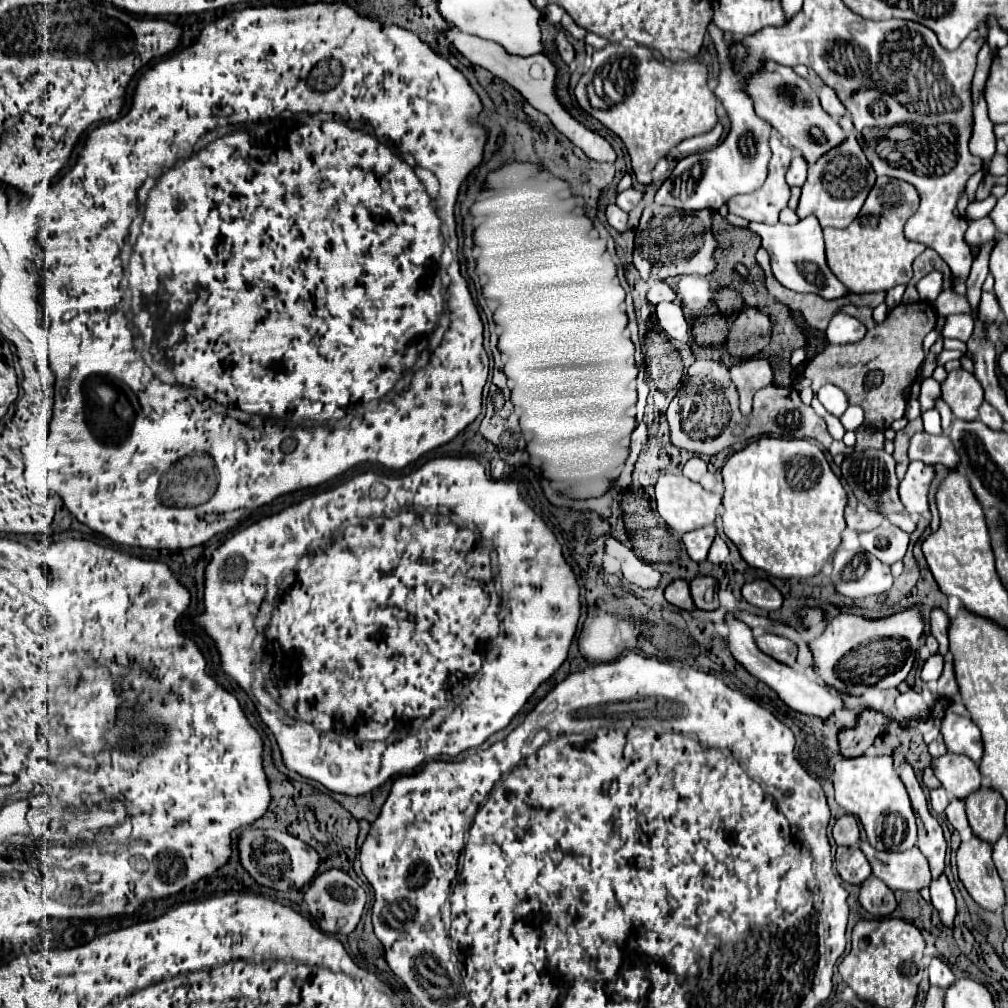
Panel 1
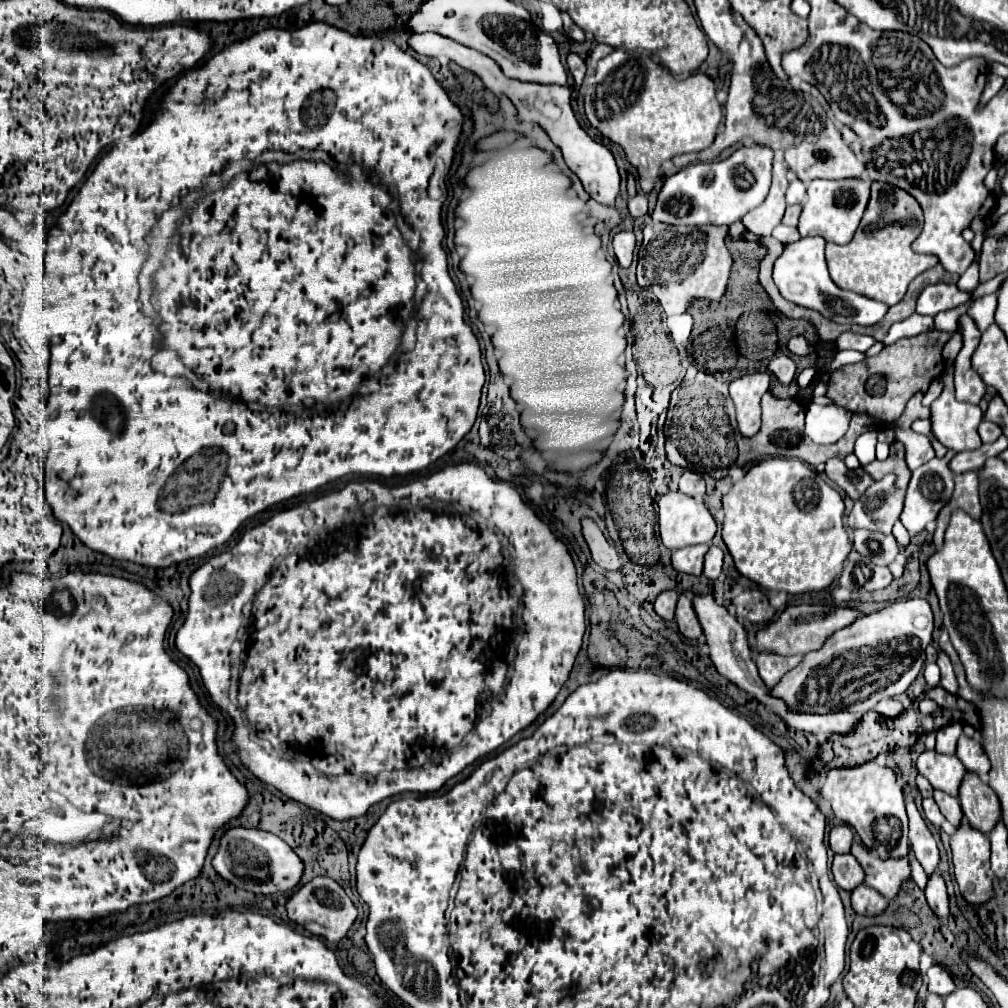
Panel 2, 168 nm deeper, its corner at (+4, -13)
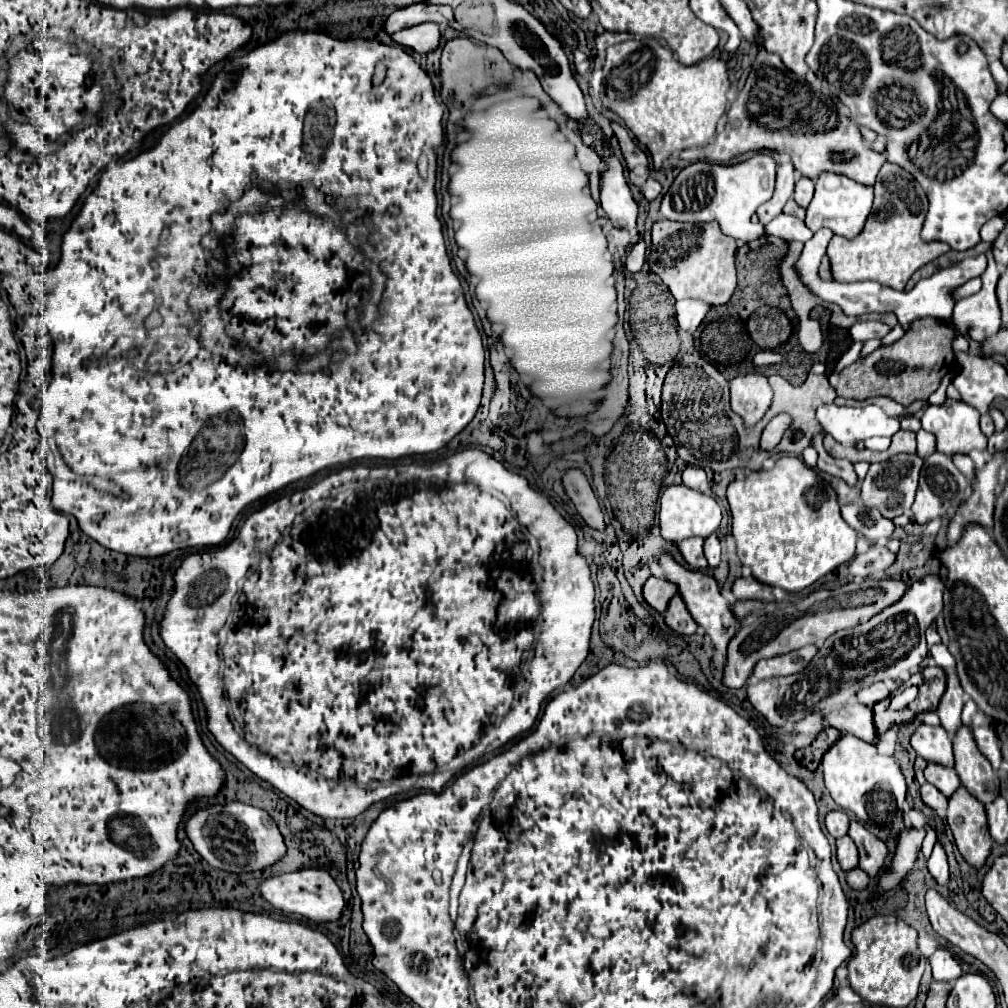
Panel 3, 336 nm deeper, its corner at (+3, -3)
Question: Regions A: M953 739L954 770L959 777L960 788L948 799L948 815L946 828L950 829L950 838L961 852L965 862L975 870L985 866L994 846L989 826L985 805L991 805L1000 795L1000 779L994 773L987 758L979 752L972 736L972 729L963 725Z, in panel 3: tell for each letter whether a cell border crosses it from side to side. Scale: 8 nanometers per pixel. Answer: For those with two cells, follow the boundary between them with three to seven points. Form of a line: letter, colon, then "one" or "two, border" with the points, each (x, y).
A: two, border (962, 786), (973, 795), (984, 805)

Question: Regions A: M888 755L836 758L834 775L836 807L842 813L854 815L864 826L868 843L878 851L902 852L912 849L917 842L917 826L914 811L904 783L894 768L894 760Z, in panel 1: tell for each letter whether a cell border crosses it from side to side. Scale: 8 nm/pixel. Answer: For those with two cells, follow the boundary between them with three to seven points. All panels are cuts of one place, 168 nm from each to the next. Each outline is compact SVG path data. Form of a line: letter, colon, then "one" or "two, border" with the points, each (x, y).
A: one

